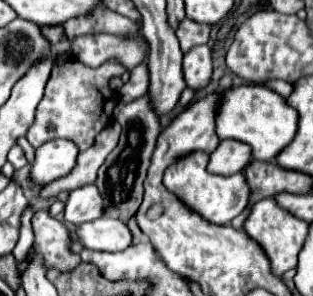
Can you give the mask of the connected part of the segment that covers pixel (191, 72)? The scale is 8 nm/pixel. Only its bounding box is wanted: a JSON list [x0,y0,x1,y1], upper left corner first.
[184,45,212,91]

